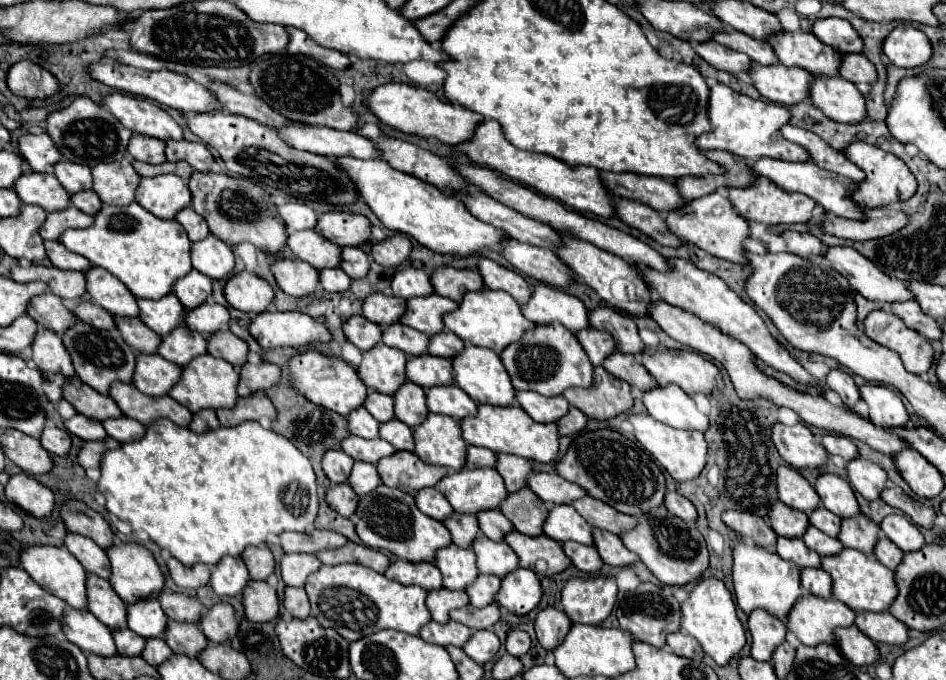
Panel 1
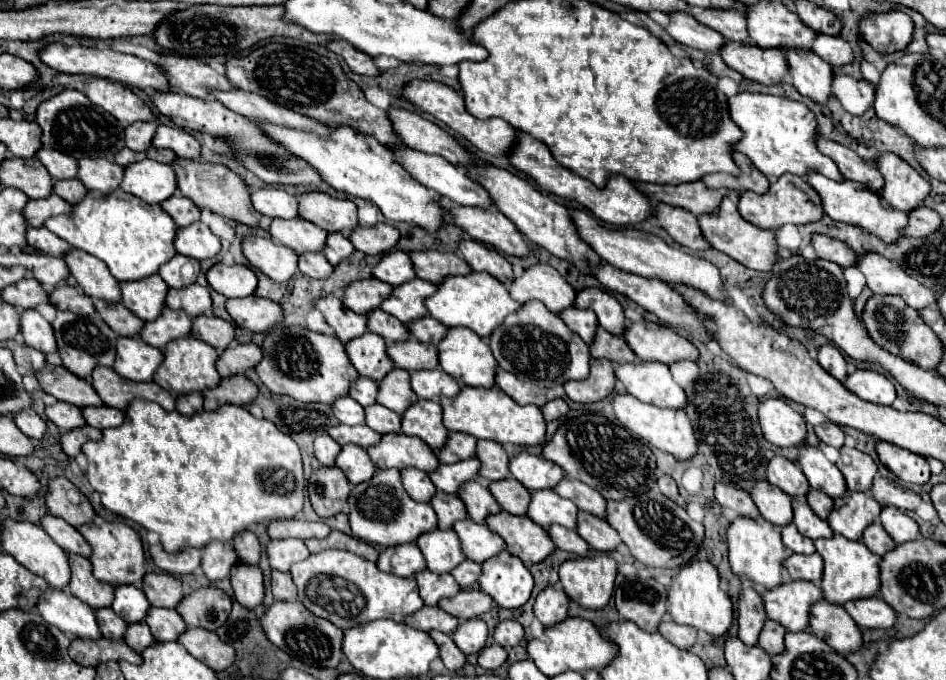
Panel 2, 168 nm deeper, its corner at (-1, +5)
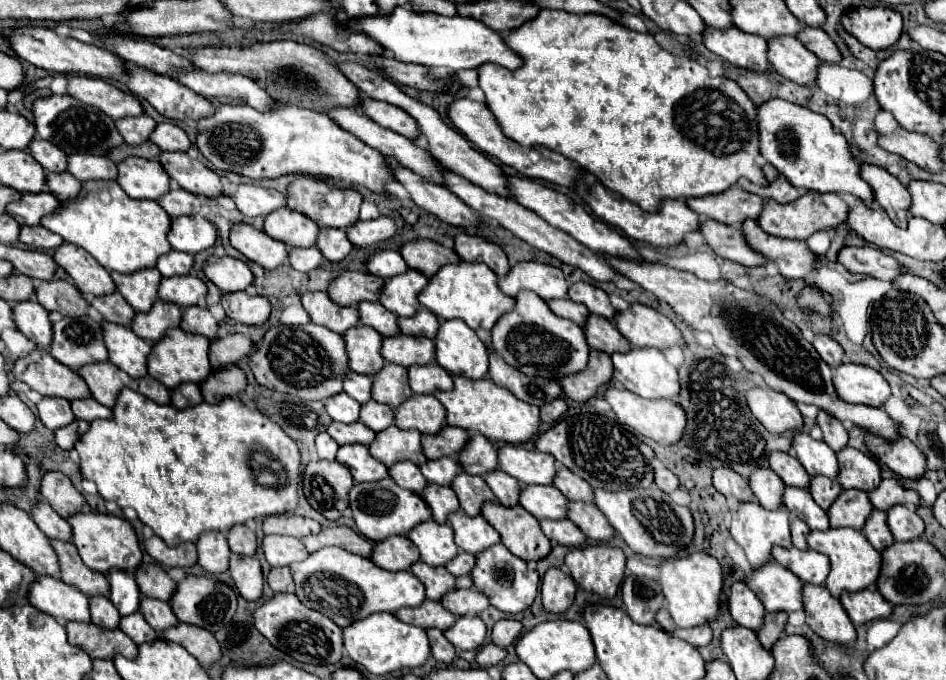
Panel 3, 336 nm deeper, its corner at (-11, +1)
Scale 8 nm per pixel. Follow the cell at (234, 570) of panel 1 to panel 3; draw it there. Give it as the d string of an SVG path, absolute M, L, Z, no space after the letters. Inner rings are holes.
M201 533L197 539L197 563L211 575L227 571L231 549L223 533Z

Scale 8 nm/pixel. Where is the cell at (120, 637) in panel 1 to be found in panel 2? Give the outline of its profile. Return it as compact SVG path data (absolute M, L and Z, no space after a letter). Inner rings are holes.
M97 609L97 623L99 623L99 629L105 639L111 639L111 641L125 639L127 623L121 617L117 617L113 613L113 609Z

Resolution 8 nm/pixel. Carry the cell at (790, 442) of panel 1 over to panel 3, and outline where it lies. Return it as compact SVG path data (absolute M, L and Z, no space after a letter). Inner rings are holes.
M753 387L745 391L745 399L751 413L771 433L799 431L803 425L803 417L795 401L791 401L785 393L767 387Z

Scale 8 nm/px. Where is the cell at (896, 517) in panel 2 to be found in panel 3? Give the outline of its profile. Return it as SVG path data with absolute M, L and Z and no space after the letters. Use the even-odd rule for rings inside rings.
M893 505L887 511L887 525L891 521L891 533L895 541L913 541L919 539L925 531L921 517L915 511L909 511L905 505Z

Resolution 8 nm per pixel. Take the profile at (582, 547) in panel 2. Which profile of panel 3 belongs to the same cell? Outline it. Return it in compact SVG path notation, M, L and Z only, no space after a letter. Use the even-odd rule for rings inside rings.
M541 519L539 523L543 533L551 539L551 543L559 543L567 547L579 547L585 543L585 535L569 519L557 519L557 521Z

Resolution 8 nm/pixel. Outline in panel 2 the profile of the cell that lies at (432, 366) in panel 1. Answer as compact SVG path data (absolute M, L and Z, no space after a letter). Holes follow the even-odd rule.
M417 339L389 343L389 357L395 367L405 371L421 371L421 369L437 369L439 355L435 345L425 345Z

